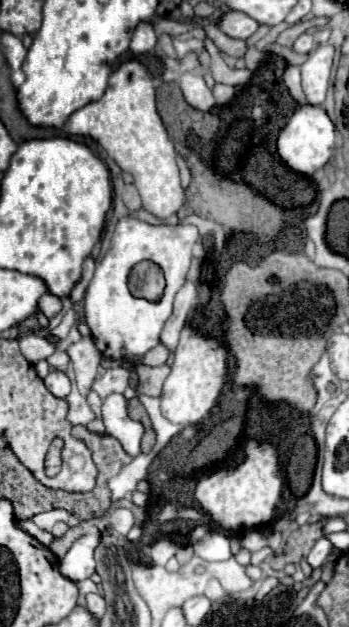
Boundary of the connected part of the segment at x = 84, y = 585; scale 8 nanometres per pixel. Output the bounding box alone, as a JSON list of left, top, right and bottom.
[74,578,102,606]

